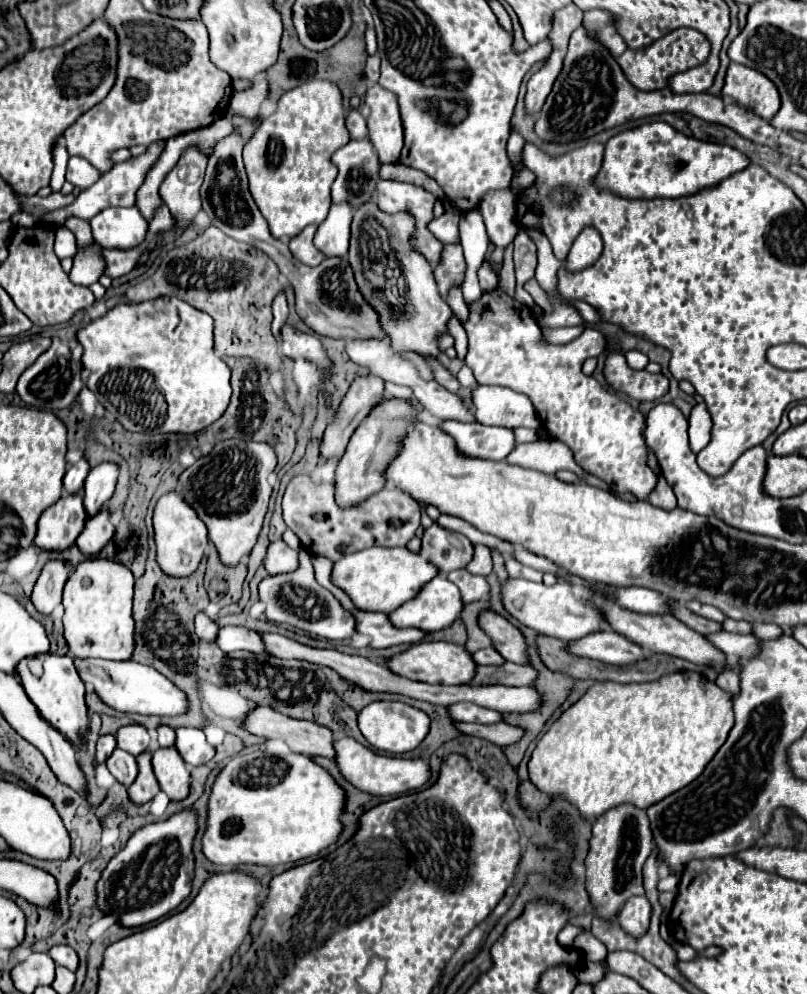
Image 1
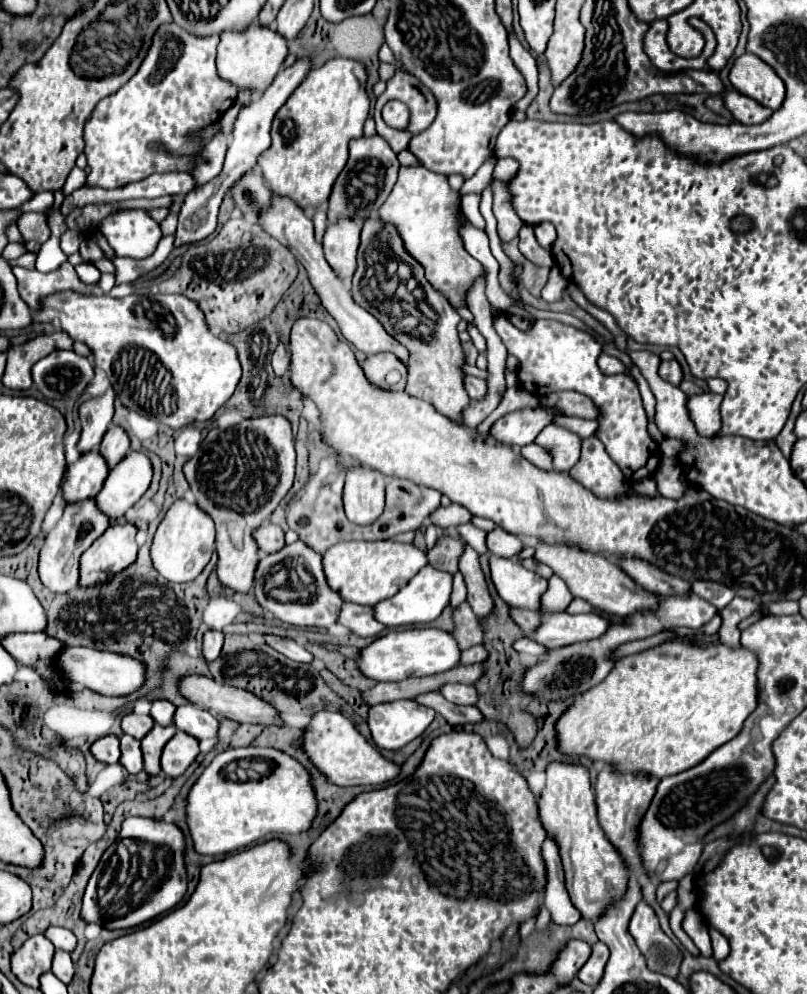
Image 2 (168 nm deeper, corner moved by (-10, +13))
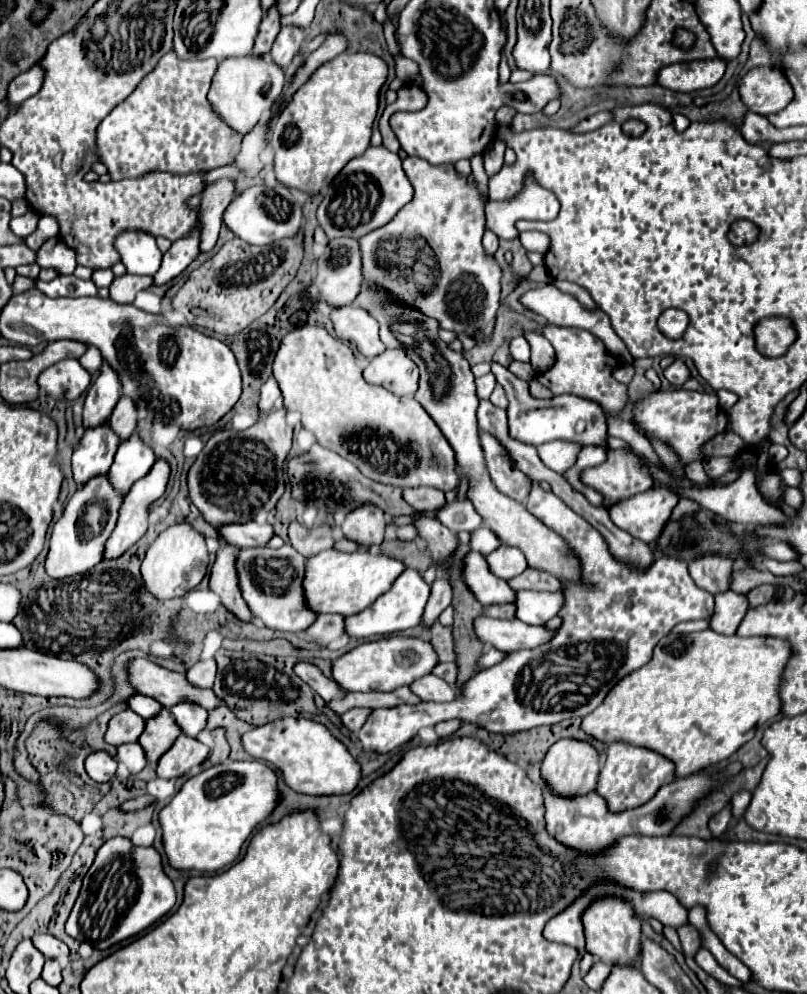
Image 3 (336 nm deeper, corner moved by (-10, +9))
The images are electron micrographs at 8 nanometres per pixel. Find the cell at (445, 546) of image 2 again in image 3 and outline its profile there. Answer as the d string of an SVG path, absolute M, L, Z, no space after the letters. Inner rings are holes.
M435 579L431 587L431 597L421 617L421 625L431 627L437 621L437 617L441 615L441 611L449 605L451 605L451 585L445 579Z

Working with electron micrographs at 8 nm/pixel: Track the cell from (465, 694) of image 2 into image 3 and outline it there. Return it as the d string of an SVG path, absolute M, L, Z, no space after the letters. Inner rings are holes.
M423 675L419 679L415 679L409 689L413 691L413 695L417 695L421 701L451 701L455 699L457 691L455 687L447 685L443 679L437 679L435 675Z

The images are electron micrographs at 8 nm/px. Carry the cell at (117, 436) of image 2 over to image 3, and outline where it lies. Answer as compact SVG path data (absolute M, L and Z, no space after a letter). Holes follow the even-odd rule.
M121 395L121 399L117 401L111 419L109 419L113 431L121 437L121 441L129 439L129 435L135 431L137 425L137 405L135 399L131 399L129 395Z

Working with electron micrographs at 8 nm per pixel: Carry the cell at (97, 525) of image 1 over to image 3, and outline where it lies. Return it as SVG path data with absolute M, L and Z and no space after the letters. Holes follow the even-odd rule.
M135 431L127 441L119 445L115 461L109 469L109 477L113 479L113 485L117 485L117 491L127 493L133 481L149 473L149 467L153 467L153 463L155 463L153 449L145 445Z

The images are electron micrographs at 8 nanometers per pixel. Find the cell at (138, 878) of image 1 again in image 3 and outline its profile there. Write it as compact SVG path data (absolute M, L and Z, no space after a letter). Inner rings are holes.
M109 839L97 851L83 879L81 893L65 923L65 933L79 943L87 941L95 949L105 951L151 927L167 915L173 905L175 889L171 879L163 873L159 853L153 847L133 847L129 839Z

